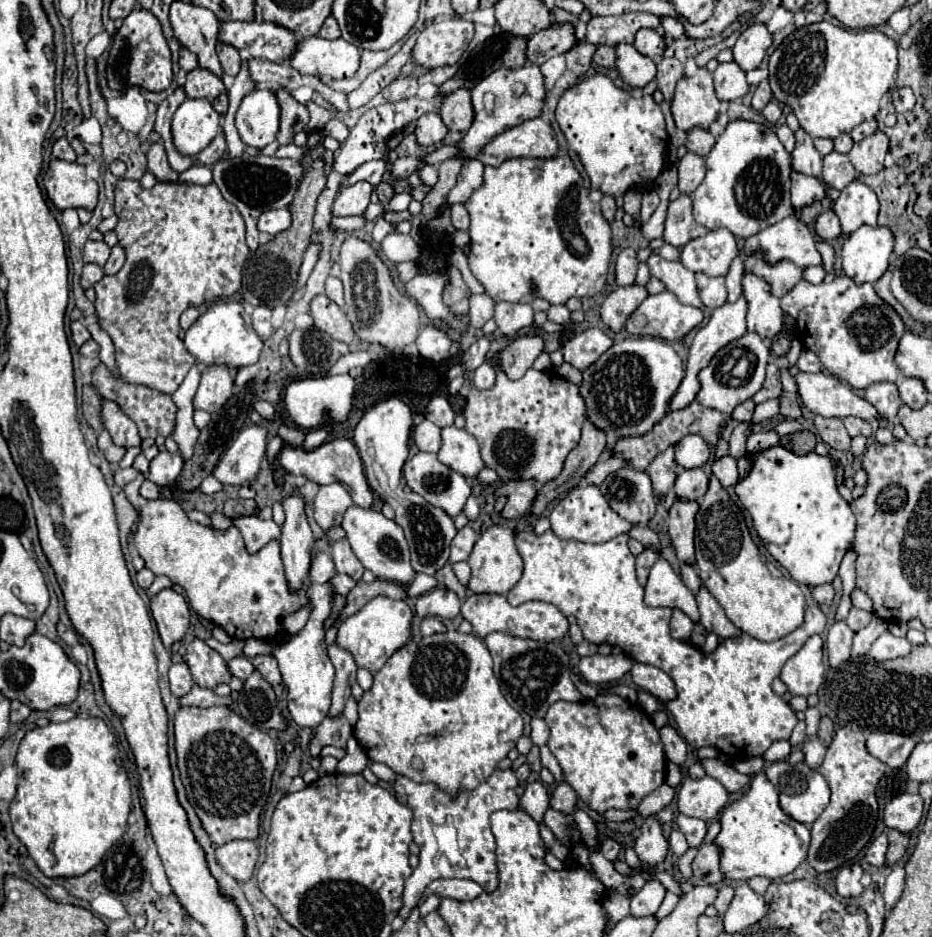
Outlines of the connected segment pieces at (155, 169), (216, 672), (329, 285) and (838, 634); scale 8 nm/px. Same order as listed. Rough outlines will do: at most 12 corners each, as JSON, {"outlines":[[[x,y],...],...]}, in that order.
{"outlines":[[[161,141],[147,151],[147,169],[159,181],[177,181]],[[201,639],[187,647],[193,683],[215,689],[231,679],[225,659]],[[337,277],[325,283],[325,295],[339,307],[343,303],[343,285]],[[835,621],[827,633],[829,665],[849,659],[853,631]]]}

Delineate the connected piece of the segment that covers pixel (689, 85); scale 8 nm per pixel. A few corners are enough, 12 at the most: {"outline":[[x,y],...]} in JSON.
{"outline":[[713,73],[681,77],[671,113],[683,131],[717,119]]}

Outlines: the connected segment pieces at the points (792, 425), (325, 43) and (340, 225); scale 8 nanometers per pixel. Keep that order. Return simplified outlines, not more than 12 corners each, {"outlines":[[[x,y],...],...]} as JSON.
{"outlines":[[[793,419],[781,421],[775,431],[791,435],[803,431],[803,425]],[[315,35],[297,43],[289,65],[303,75],[347,79],[359,49]],[[363,215],[333,217],[331,227],[357,231],[365,225]]]}

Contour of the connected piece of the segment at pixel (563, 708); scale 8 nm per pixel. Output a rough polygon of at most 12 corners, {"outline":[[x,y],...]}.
{"outline":[[615,693],[557,701],[547,747],[593,811],[663,785],[659,729]]}

